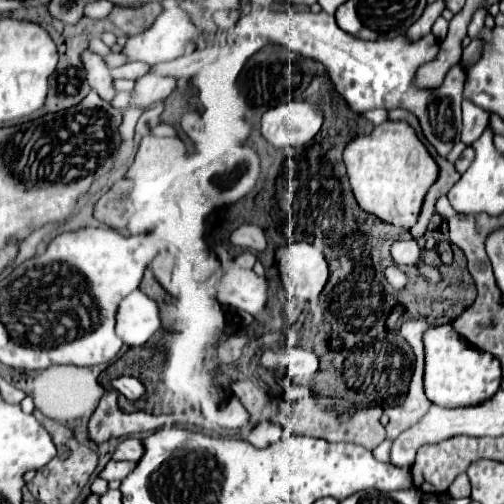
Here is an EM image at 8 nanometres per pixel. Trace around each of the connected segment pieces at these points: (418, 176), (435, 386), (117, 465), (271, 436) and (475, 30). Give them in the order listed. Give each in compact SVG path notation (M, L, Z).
M385 121L371 135L353 139L345 147L343 161L359 207L403 229L417 223L425 195L439 179L439 165L405 121Z
M451 325L431 327L423 335L425 341L425 395L431 403L447 409L455 407L475 407L485 403L501 389L501 363L487 351L473 347L467 339L463 339Z
M109 461L107 467L101 471L101 477L105 481L113 481L113 479L119 479L123 481L137 465L131 463L131 461Z
M259 423L247 437L245 437L251 445L255 447L267 447L275 441L281 439L281 425L273 425L273 423Z
M479 9L479 11L473 15L473 21L471 21L471 25L469 25L469 37L471 37L471 39L475 39L475 37L483 31L487 13L489 13L487 9Z

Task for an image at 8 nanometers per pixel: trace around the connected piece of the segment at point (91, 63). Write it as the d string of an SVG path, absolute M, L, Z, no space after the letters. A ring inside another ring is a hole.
M85 51L83 53L83 65L85 65L87 81L91 83L91 87L99 93L101 99L107 99L110 102L115 97L115 89L110 69L107 67L105 59L101 55L97 55L97 53Z

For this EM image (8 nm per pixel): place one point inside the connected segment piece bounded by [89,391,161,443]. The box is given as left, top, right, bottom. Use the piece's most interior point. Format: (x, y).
(108, 421)

